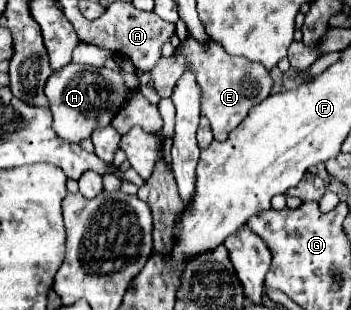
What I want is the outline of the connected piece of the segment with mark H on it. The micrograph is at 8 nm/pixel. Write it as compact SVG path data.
M75 62L67 64L65 68L53 72L45 84L45 96L51 102L55 134L67 142L81 142L85 138L91 138L97 128L111 124L111 120L125 106L133 92L137 92L137 88L129 88L117 70Z

